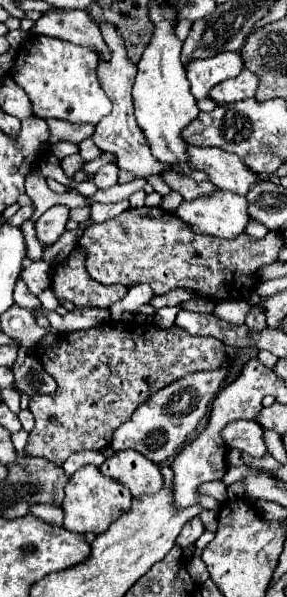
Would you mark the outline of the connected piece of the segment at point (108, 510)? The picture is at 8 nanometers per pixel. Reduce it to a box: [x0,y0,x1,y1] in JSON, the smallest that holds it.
[62,465,132,533]

